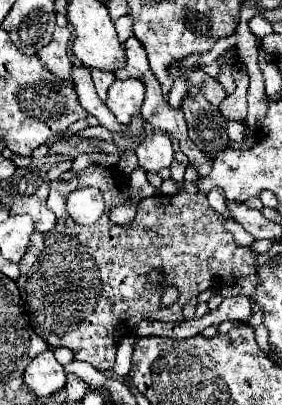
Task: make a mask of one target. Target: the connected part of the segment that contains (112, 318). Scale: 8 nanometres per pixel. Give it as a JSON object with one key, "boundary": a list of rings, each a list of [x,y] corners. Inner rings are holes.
{"boundary":[[[189,163],[189,165],[187,165],[187,173],[185,173],[185,185],[183,185],[183,189],[181,189],[177,195],[167,197],[167,195],[159,193],[159,195],[147,197],[145,201],[141,201],[141,205],[139,205],[139,209],[137,209],[135,221],[133,221],[131,225],[127,225],[127,227],[117,227],[117,225],[113,225],[111,219],[109,219],[109,209],[115,207],[115,205],[119,205],[119,203],[123,203],[123,201],[129,197],[127,177],[125,177],[125,173],[123,173],[121,169],[117,169],[117,167],[103,167],[103,165],[89,165],[89,167],[81,169],[79,173],[75,173],[75,175],[71,177],[71,181],[67,181],[67,183],[59,183],[57,179],[51,179],[49,201],[47,201],[47,203],[49,203],[51,211],[57,215],[57,225],[55,225],[51,231],[47,231],[47,233],[33,233],[33,235],[31,235],[31,243],[29,243],[27,255],[23,255],[23,259],[21,259],[21,263],[19,263],[19,267],[21,267],[21,277],[19,277],[19,281],[17,281],[17,287],[19,287],[19,291],[21,291],[21,299],[23,299],[25,307],[27,307],[27,313],[29,313],[29,319],[31,319],[31,325],[33,325],[35,333],[37,333],[43,341],[47,341],[49,345],[53,345],[53,347],[67,347],[67,349],[71,349],[73,355],[75,355],[75,359],[87,361],[87,363],[91,363],[91,365],[93,365],[95,369],[99,369],[99,371],[109,371],[109,369],[111,369],[111,363],[115,361],[115,349],[117,349],[119,341],[121,341],[123,337],[131,335],[139,321],[149,319],[149,321],[183,323],[183,313],[181,313],[181,309],[183,309],[183,305],[185,305],[189,299],[197,297],[197,295],[203,293],[205,289],[211,289],[211,287],[213,287],[213,289],[223,289],[223,287],[227,287],[227,285],[235,285],[241,277],[253,275],[253,273],[255,273],[255,267],[253,267],[255,255],[251,253],[251,247],[239,247],[239,245],[235,243],[233,235],[223,227],[223,217],[209,205],[207,195],[205,195],[203,191],[199,191],[197,181],[199,181],[199,173],[197,173],[197,169]],[[89,185],[101,189],[101,193],[103,193],[103,197],[105,197],[105,213],[103,213],[97,223],[93,223],[93,225],[77,225],[77,223],[71,219],[71,215],[67,213],[67,209],[65,209],[65,199],[67,199],[67,195],[69,195],[71,191],[75,191],[75,189],[79,189],[79,187],[89,187]],[[151,271],[159,271],[159,273],[163,275],[163,281],[161,281],[161,283],[151,283],[151,281],[149,281],[149,273],[151,273]],[[167,283],[179,287],[179,301],[177,301],[175,305],[171,305],[171,307],[161,307],[163,285],[167,285]]]}

